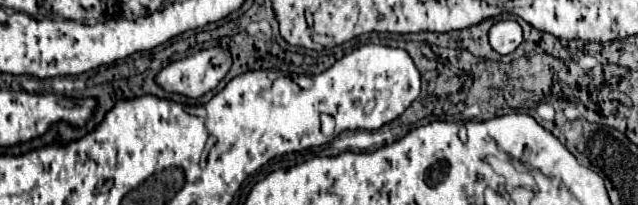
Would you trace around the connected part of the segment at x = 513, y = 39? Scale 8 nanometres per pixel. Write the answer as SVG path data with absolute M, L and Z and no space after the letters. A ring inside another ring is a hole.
M503 20L493 24L489 30L489 42L495 52L499 54L511 54L523 40L521 26L515 20Z

